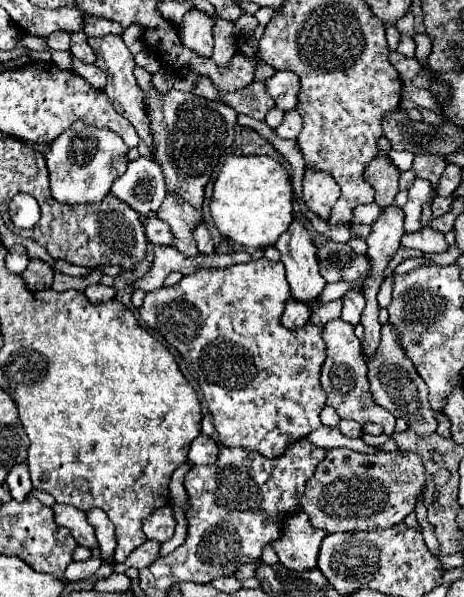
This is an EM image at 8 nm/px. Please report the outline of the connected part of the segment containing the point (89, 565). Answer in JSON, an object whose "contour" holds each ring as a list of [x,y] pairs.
{"contour":[[[91,557],[89,561],[73,561],[65,571],[65,579],[69,579],[69,581],[87,579],[99,569],[99,565],[101,565],[101,559],[97,559],[97,557]]]}

